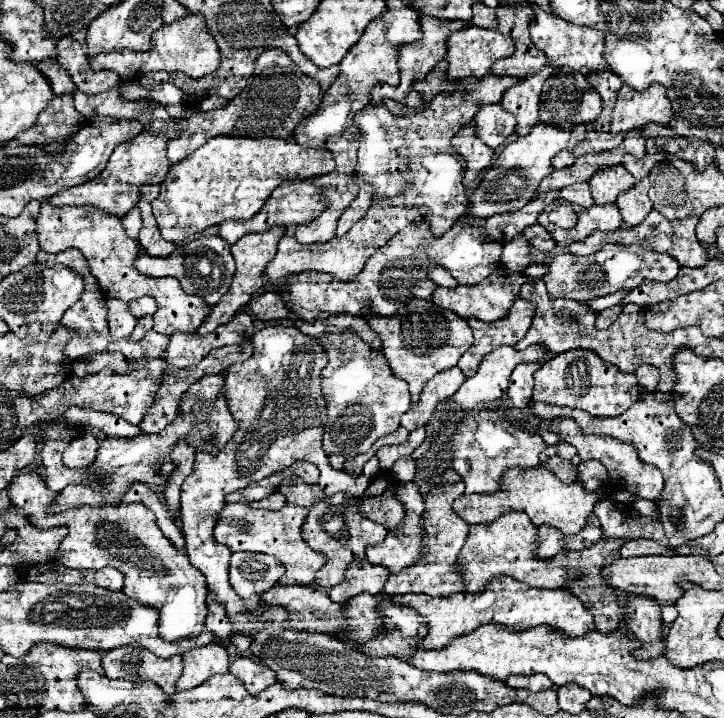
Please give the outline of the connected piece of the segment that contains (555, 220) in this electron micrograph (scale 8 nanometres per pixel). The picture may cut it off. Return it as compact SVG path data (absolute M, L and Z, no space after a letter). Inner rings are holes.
M562 204L562 206L554 208L554 210L548 214L548 218L550 218L552 224L556 224L556 226L560 226L560 228L572 228L572 226L576 226L576 220L578 220L576 212L574 212L572 206L568 206L568 204Z

